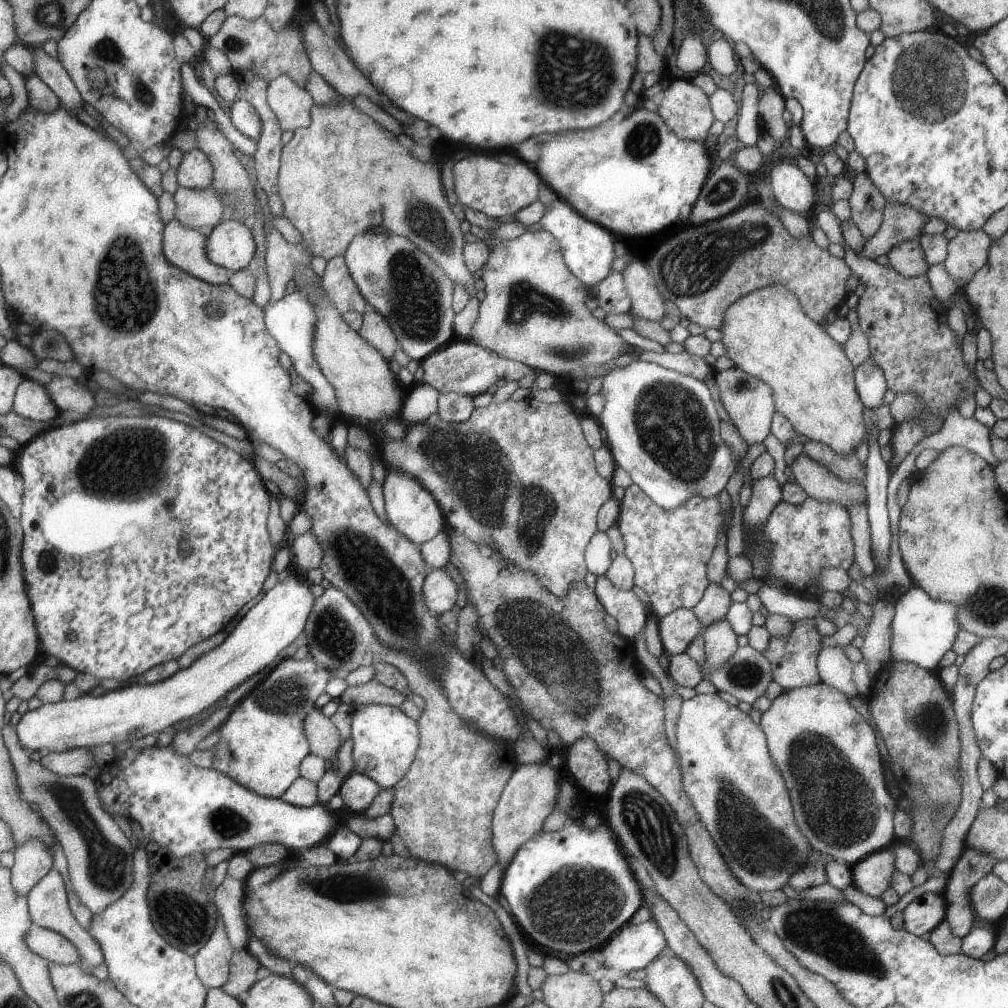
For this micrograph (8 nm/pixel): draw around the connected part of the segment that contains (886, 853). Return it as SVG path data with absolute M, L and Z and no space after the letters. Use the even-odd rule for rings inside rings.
M894 847L870 854L864 861L852 868L853 883L865 895L881 898L882 894L891 888L891 877L895 872Z

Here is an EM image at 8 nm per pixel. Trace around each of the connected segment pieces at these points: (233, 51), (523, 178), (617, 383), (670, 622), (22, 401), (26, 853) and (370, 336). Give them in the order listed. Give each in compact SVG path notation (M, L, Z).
M237 15L227 16L221 30L206 40L206 45L218 48L230 60L231 70L234 74L241 72L254 72L260 78L270 82L278 76L288 74L300 87L305 87L313 70L307 51L304 49L299 27L294 23L284 28L274 28L261 15L254 20L247 20Z
M468 156L456 162L452 169L454 192L458 203L489 218L504 218L519 213L526 206L539 201L541 179L533 166L520 160L513 166L502 164L490 156Z
M634 357L633 362L614 368L610 370L606 376L603 376L604 382L600 393L606 399L604 411L598 418L598 422L602 424L602 428L606 431L606 438L608 439L609 450L614 458L617 467L624 468L631 475L633 483L635 483L644 493L658 506L665 510L678 509L681 505L685 505L692 497L699 495L700 497L715 497L719 495L726 487L731 475L737 468L737 458L734 452L723 439L720 437L720 418L716 414L716 406L714 400L710 398L710 390L708 386L692 376L686 376L680 372L668 370L654 364L652 362L642 362L637 357Z
M677 609L659 620L659 634L664 652L672 657L684 653L703 631L691 609Z
M26 378L17 393L15 412L28 420L50 421L56 420L62 411L48 394L46 386Z
M30 838L16 850L16 866L13 869L13 884L24 896L34 890L44 876L54 869L52 848L38 838Z
M376 310L364 312L363 326L359 329L358 333L372 347L382 352L383 358L386 360L393 359L394 354L400 349L396 336L389 326L387 319Z

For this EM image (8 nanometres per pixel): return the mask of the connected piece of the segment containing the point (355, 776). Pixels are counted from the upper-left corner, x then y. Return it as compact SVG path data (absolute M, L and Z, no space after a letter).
M352 771L343 781L338 794L342 797L346 808L362 815L362 812L368 810L368 806L372 804L372 800L378 796L381 790L382 788L374 779Z

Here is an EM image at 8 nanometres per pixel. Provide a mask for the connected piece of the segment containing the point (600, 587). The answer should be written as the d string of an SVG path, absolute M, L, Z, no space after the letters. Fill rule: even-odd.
M605 575L597 578L594 592L607 614L618 622L617 633L634 642L650 618L649 608L642 604L632 590L616 589Z

